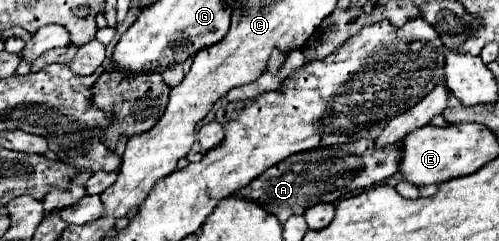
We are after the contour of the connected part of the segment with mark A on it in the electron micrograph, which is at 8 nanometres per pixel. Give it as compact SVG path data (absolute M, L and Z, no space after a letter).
M354 140L332 148L314 148L292 154L280 164L268 168L264 174L254 178L246 188L238 190L236 196L250 198L274 214L280 222L286 222L292 214L304 214L306 208L320 202L334 202L342 194L356 188L370 188L392 174L400 162L398 146L376 148L374 140Z

